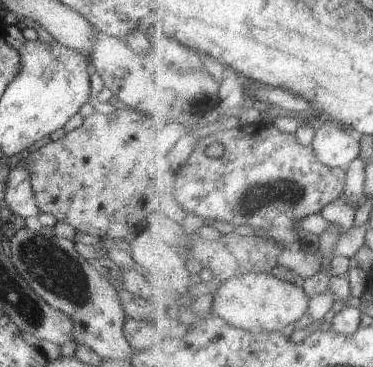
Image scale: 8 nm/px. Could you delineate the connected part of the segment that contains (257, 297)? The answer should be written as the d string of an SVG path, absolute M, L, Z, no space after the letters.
M256 271L219 283L215 294L214 313L225 318L232 326L253 333L286 330L309 312L311 297L295 282L281 280L269 272Z

